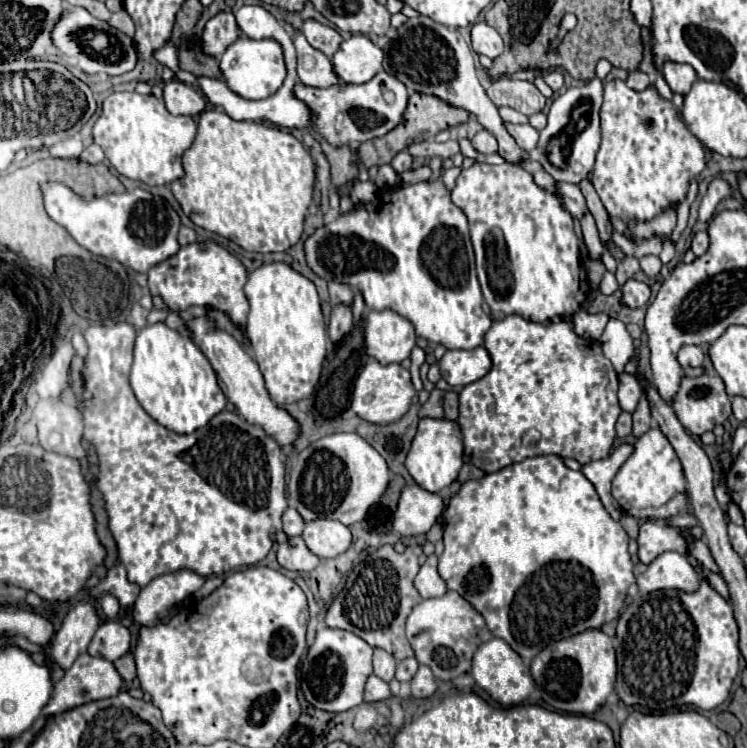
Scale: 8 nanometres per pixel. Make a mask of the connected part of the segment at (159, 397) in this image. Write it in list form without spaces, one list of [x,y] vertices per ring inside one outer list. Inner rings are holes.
[[[165,323],[147,325],[137,333],[131,387],[141,407],[161,425],[175,433],[193,433],[225,409],[225,395],[217,385],[217,375],[209,359],[191,337],[169,329]]]

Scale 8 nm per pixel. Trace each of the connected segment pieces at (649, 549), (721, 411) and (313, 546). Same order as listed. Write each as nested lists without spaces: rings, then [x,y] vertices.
[[[661,523],[641,525],[637,543],[641,563],[651,563],[663,551],[677,551],[677,553],[687,551],[687,541],[681,537],[681,531]]]
[[[703,373],[695,379],[683,377],[677,399],[673,401],[673,409],[675,409],[675,415],[681,421],[681,425],[691,435],[701,435],[705,431],[711,431],[715,425],[721,425],[731,415],[731,401],[729,401],[729,395],[725,393],[725,385],[723,385],[721,377]]]
[[[315,519],[305,523],[303,541],[317,557],[337,557],[351,545],[351,531],[339,521]]]

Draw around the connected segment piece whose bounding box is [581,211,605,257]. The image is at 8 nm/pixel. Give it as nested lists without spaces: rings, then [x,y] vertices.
[[[589,211],[581,217],[581,229],[583,229],[583,239],[585,239],[585,245],[589,249],[589,255],[591,257],[601,257],[601,253],[605,251],[605,247],[599,241],[595,219],[593,219],[593,215]]]

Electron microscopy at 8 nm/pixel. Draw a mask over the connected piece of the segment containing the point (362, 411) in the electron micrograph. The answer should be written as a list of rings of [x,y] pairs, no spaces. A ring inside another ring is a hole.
[[[369,359],[369,363],[360,369],[356,377],[351,409],[365,421],[385,425],[401,419],[407,413],[413,397],[415,397],[415,389],[411,385],[411,377],[407,369],[403,369],[397,363],[381,367],[375,359]]]

